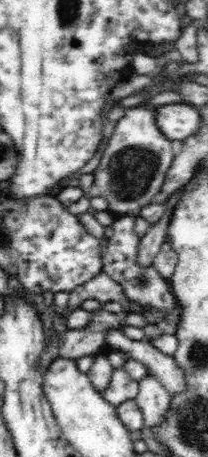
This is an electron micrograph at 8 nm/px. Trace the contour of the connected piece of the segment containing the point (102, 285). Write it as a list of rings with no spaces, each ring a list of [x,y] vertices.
[[[101,271],[94,279],[87,281],[84,285],[79,285],[79,288],[73,289],[69,293],[69,300],[67,306],[60,310],[62,316],[68,319],[71,312],[81,307],[81,303],[87,299],[95,299],[100,303],[107,303],[107,301],[117,301],[123,306],[123,313],[139,314],[140,304],[129,300],[125,295],[123,287]]]

